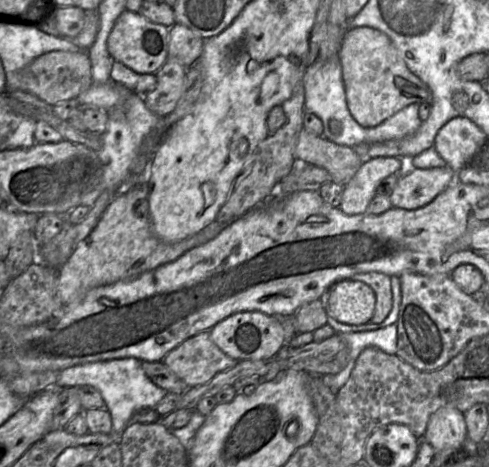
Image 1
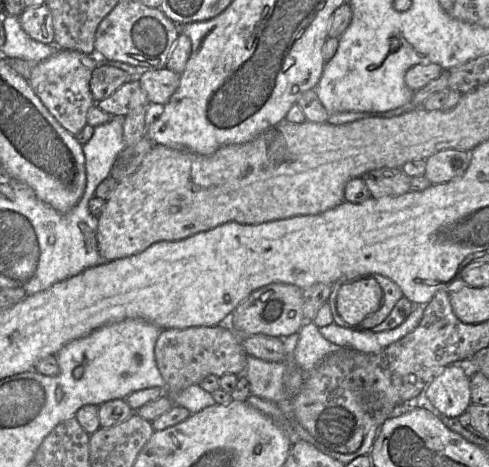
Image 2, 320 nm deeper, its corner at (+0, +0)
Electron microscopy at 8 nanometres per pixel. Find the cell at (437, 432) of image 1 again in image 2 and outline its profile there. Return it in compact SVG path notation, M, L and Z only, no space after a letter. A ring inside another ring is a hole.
M454 363L430 380L424 394L440 413L458 418L471 404L471 379L461 363Z

